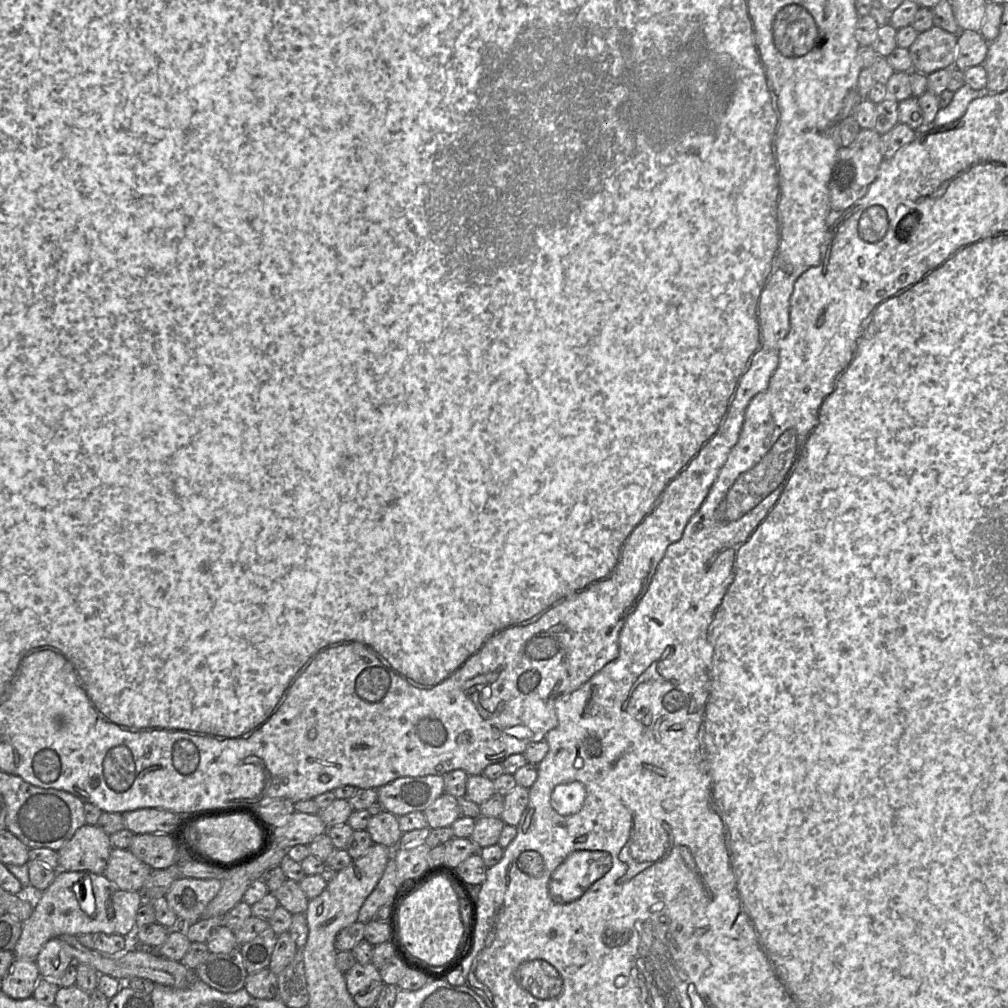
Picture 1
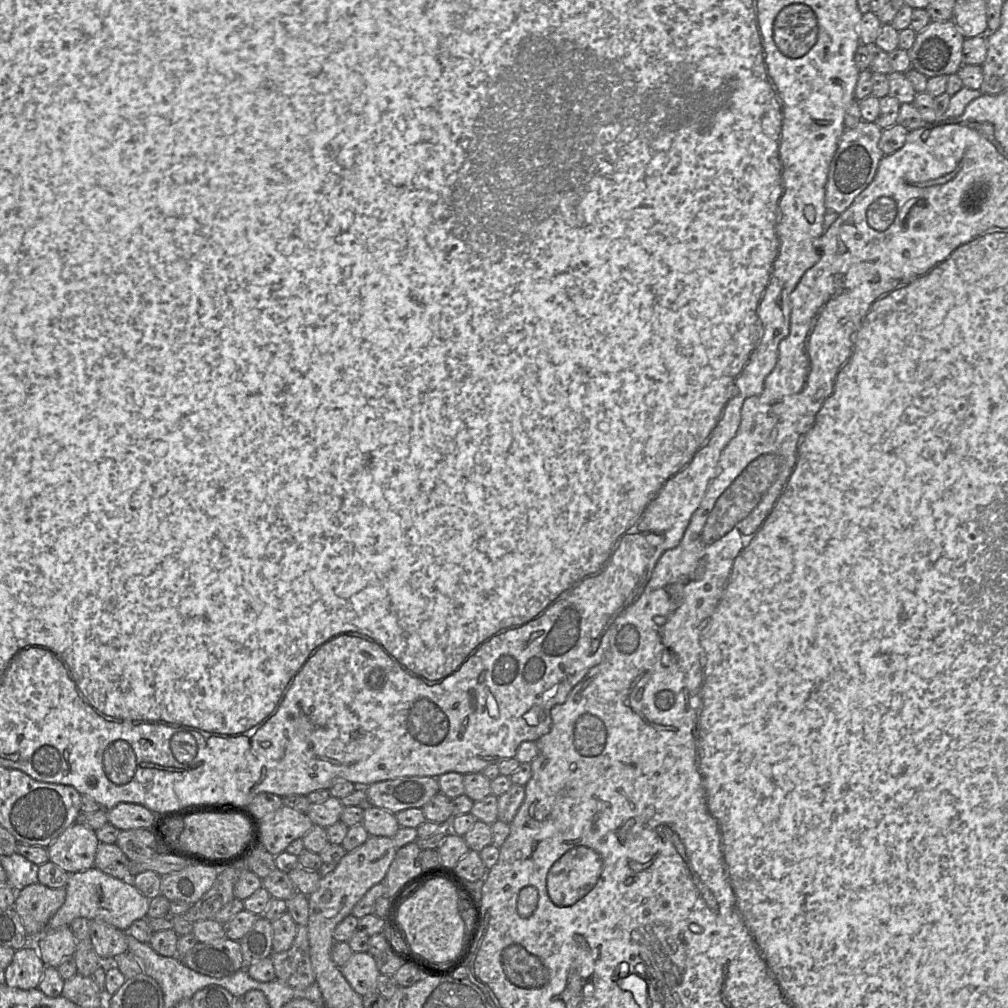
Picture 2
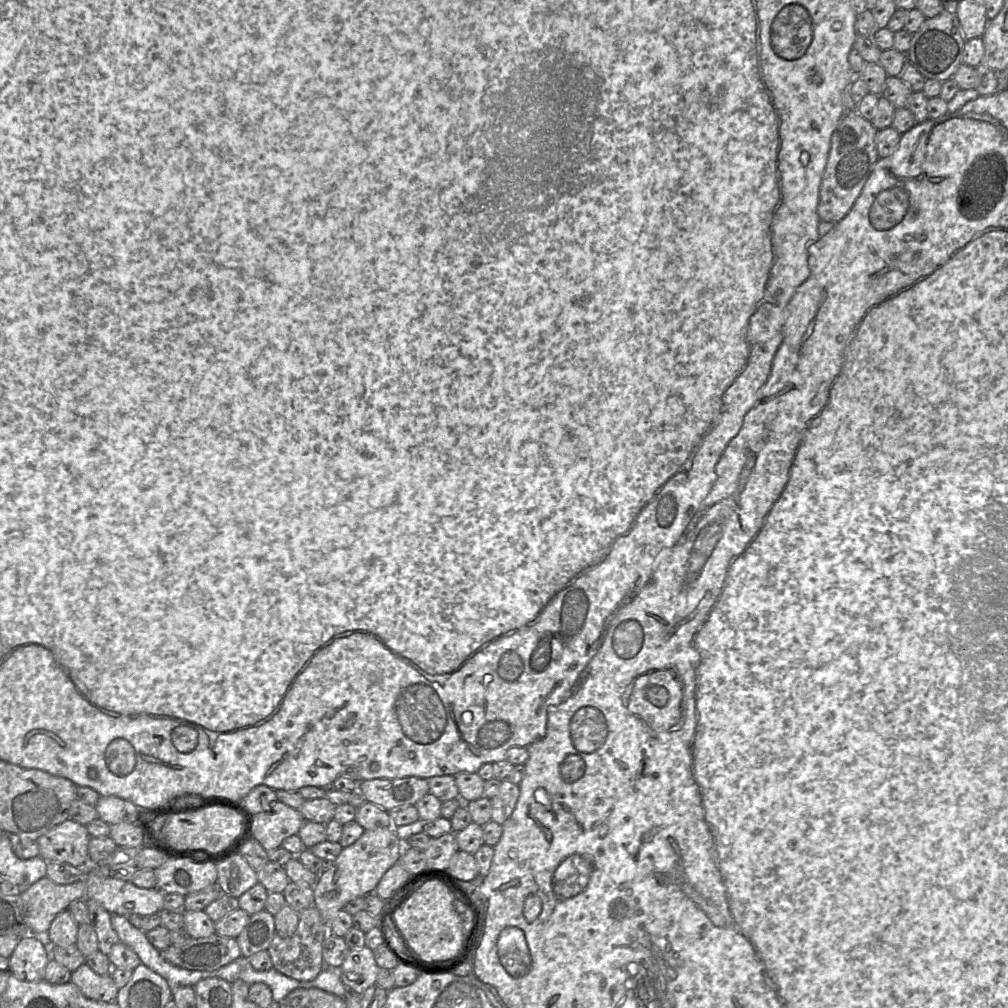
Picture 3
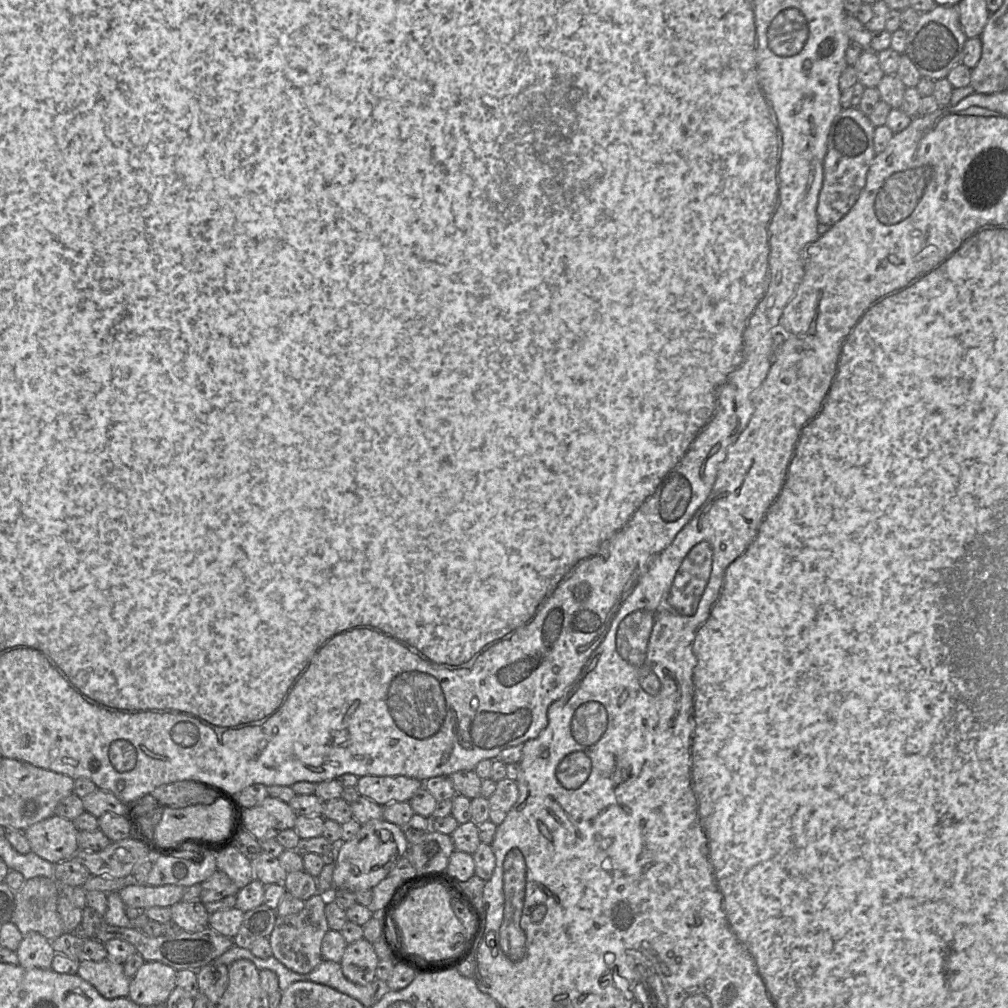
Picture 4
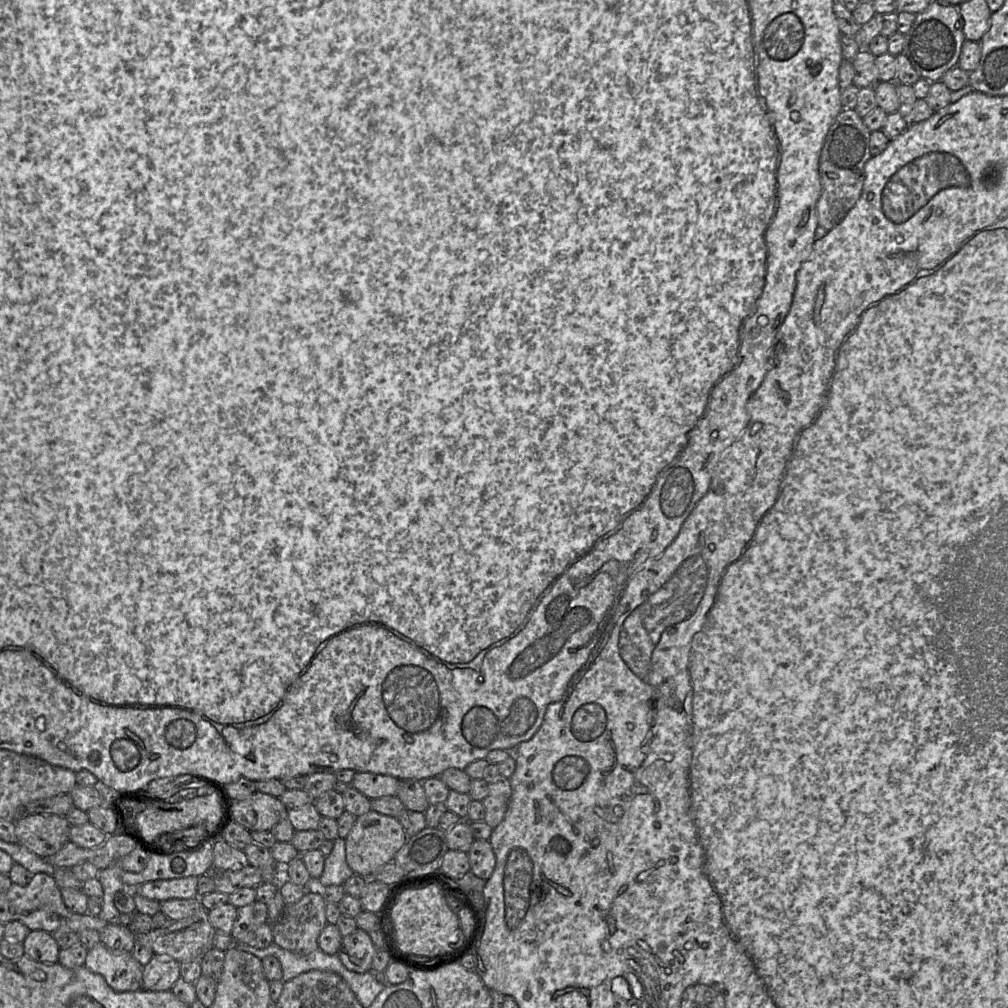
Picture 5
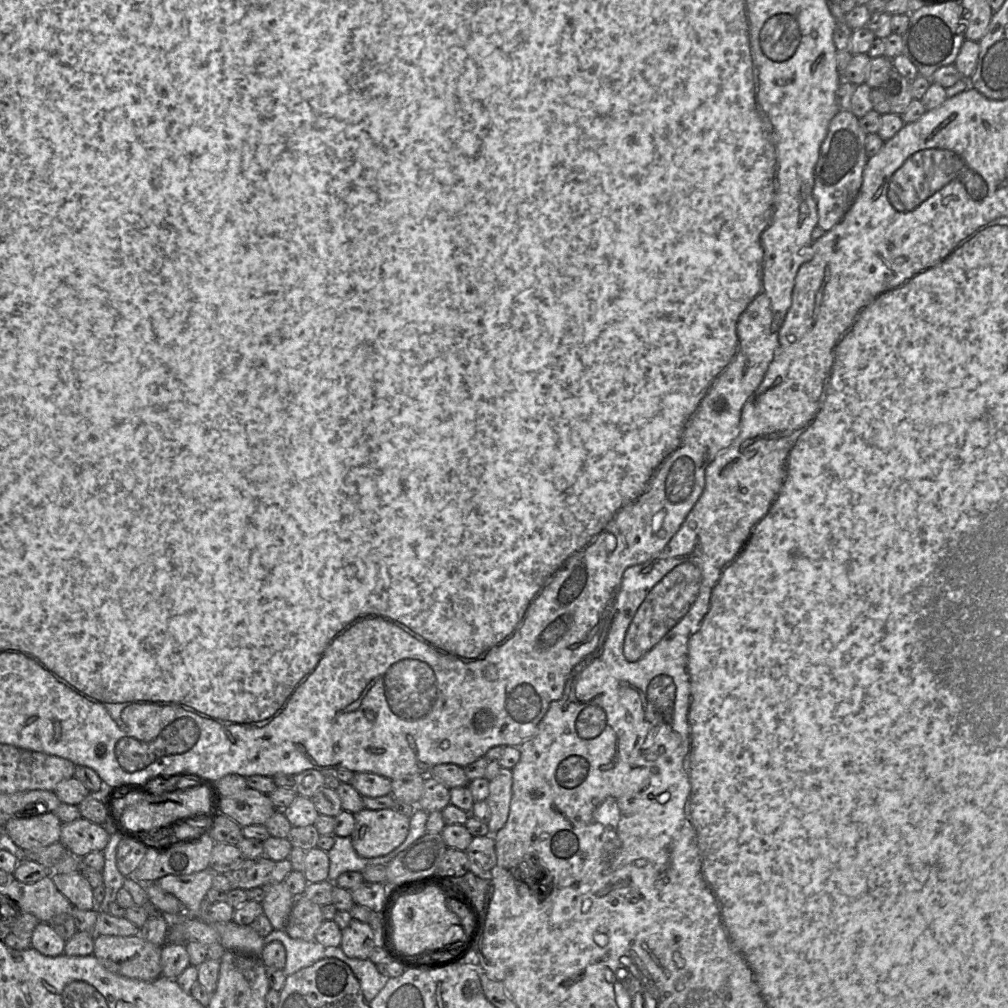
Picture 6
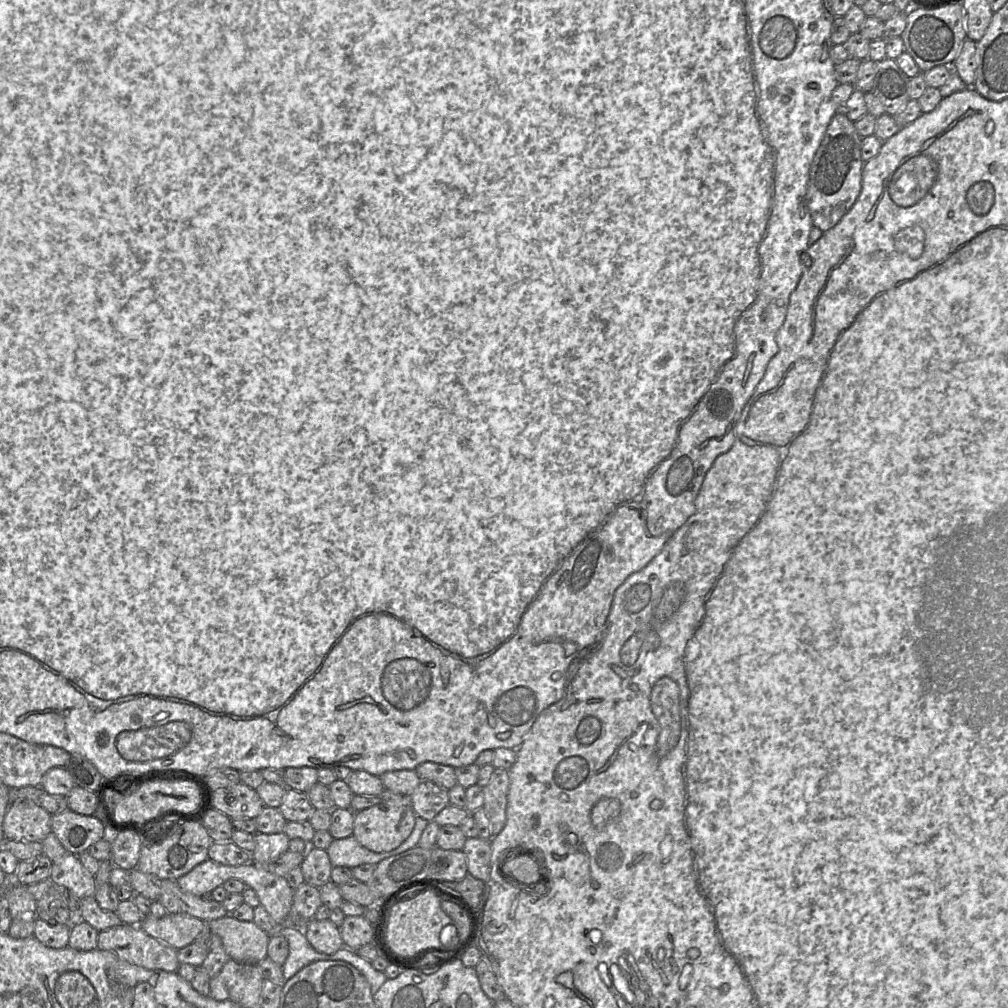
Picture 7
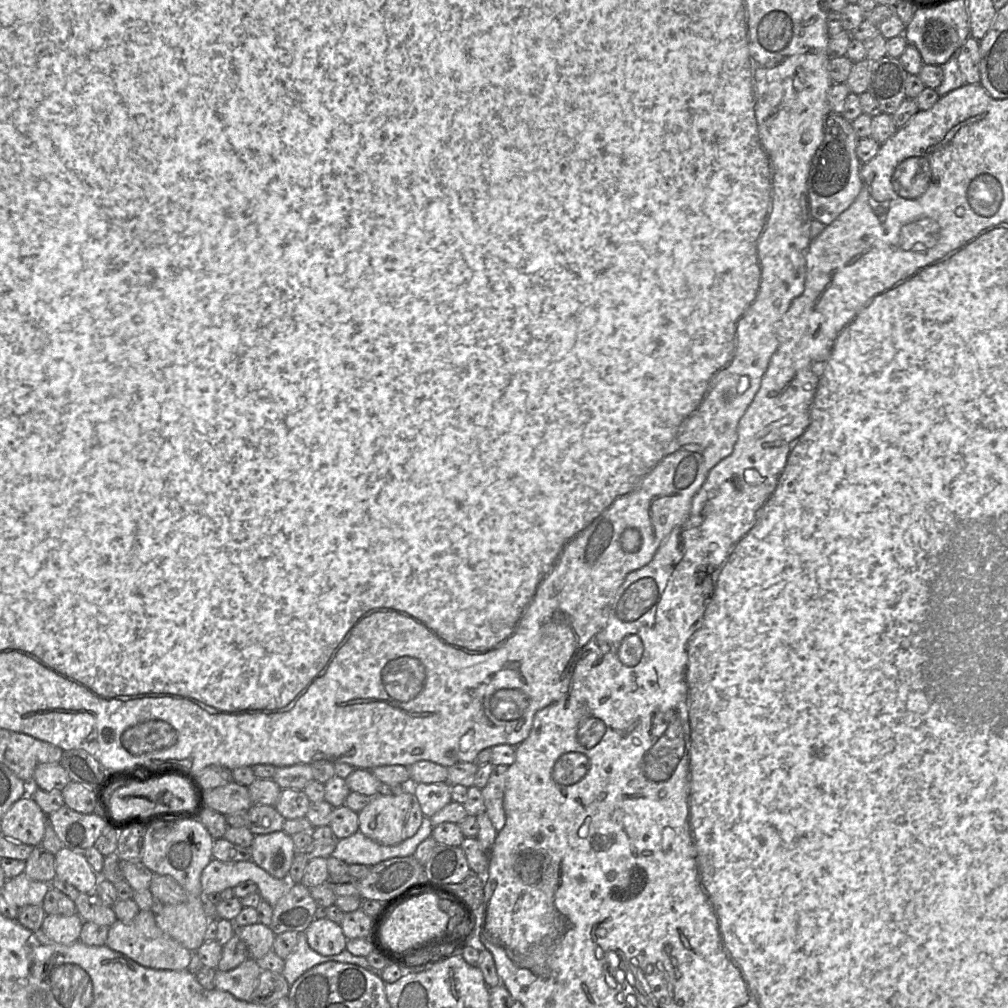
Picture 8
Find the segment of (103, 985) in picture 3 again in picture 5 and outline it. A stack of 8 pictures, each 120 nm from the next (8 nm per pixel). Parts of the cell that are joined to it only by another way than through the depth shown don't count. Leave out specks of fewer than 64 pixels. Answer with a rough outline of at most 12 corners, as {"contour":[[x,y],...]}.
{"contour":[[102,943],[84,966],[116,992],[142,989],[143,968],[131,952]]}

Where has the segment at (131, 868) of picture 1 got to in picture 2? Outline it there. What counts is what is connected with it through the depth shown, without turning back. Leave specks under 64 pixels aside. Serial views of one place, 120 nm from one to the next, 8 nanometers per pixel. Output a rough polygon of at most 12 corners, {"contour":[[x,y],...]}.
{"contour":[[116,843],[98,844],[94,867],[131,881],[130,860]]}

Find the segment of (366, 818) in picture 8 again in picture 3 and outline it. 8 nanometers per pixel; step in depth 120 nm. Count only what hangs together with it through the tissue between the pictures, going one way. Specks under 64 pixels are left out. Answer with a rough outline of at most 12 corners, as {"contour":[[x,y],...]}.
{"contour":[[393,827],[367,830],[313,886],[329,923],[399,862]]}

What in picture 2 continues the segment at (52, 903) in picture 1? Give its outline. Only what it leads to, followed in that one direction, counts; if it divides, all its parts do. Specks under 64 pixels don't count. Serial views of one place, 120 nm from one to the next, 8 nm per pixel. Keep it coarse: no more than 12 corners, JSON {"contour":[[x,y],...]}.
{"contour":[[96,867],[72,873],[46,930],[86,918],[126,931],[150,899]]}

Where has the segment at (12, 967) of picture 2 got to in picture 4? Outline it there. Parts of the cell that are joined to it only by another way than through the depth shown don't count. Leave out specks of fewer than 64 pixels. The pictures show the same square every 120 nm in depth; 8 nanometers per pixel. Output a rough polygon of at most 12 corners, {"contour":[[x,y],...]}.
{"contour":[[38,933],[23,935],[18,965],[50,969],[56,954]]}

